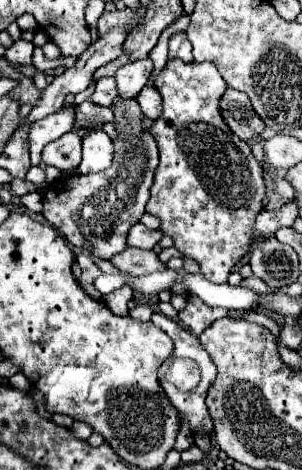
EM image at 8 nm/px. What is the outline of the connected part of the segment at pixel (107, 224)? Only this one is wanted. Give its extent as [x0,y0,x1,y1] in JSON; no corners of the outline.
[41,99,159,261]

